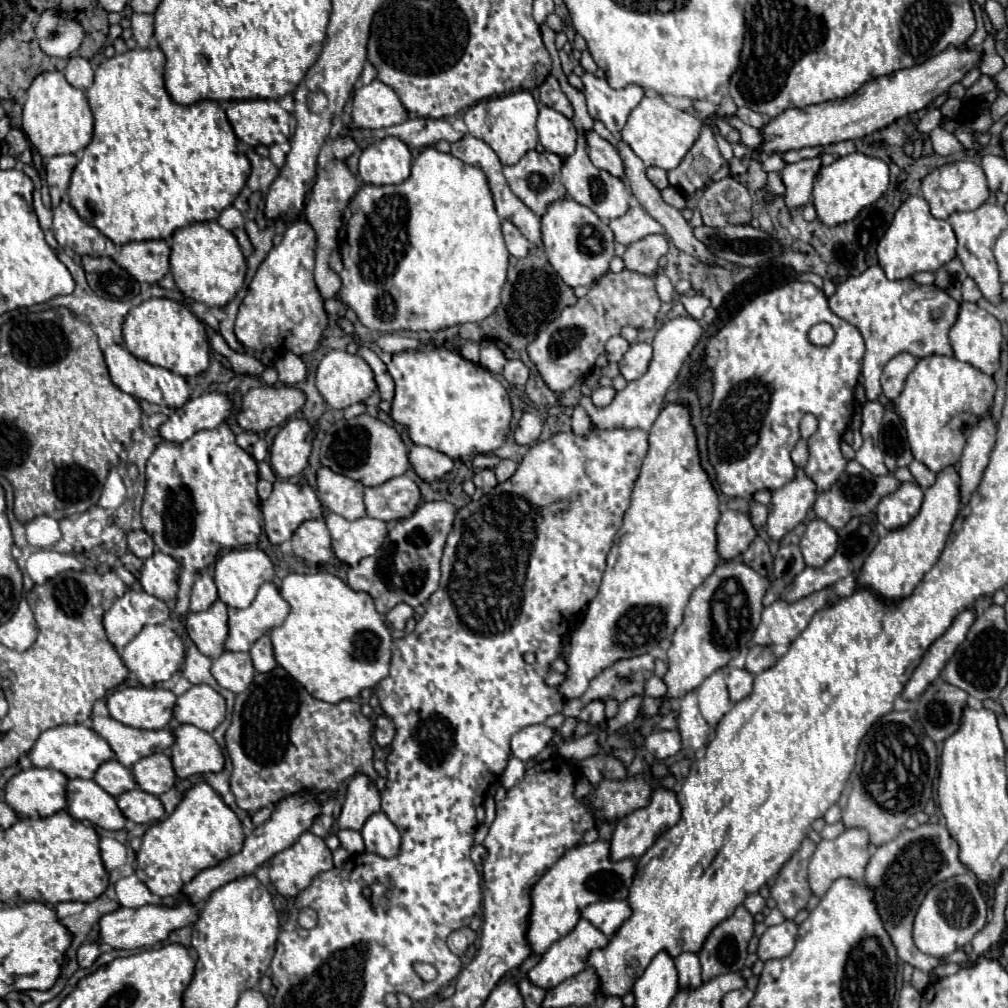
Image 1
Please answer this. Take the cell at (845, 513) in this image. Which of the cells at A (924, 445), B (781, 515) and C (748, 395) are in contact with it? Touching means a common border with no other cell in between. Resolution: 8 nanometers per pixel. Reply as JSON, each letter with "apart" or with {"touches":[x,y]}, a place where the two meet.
{"A":"apart","B":{"touches":[814,502]},"C":{"touches":[836,480]}}

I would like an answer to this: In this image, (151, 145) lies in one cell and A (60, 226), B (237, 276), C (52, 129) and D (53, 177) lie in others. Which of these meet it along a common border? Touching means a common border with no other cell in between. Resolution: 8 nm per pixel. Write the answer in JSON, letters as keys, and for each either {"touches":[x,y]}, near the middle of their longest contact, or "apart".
{"A":{"touches":[90,223]},"B":{"touches":[192,223]},"C":{"touches":[93,123]},"D":{"touches":[76,164]}}

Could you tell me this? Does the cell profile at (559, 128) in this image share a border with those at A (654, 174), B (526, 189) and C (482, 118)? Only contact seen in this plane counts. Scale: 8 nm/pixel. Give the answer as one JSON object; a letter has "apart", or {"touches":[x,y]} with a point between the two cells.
{"A":"apart","B":{"touches":[554,153]},"C":{"touches":[535,124]}}

